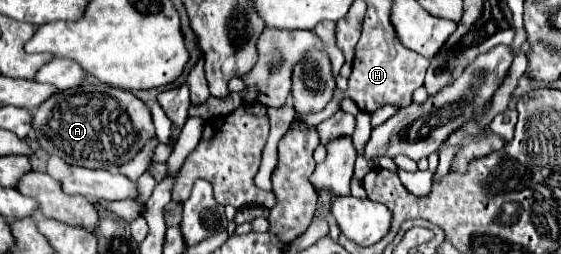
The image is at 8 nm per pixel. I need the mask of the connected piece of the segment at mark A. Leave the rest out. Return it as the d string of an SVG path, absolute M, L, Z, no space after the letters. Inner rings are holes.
M92 83L56 91L52 99L40 103L40 107L32 113L32 129L38 145L46 153L88 169L118 169L128 163L154 135L148 105L144 105L130 91Z

